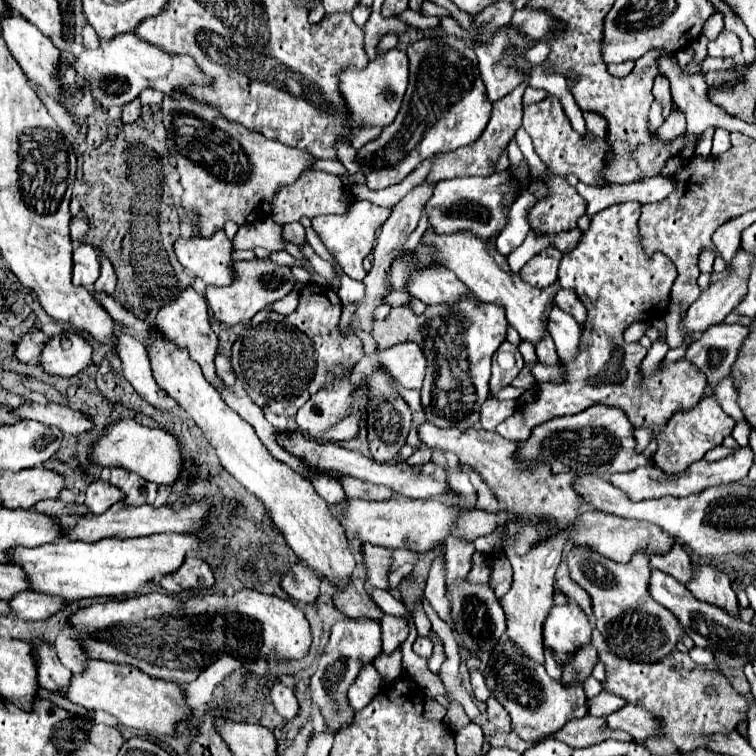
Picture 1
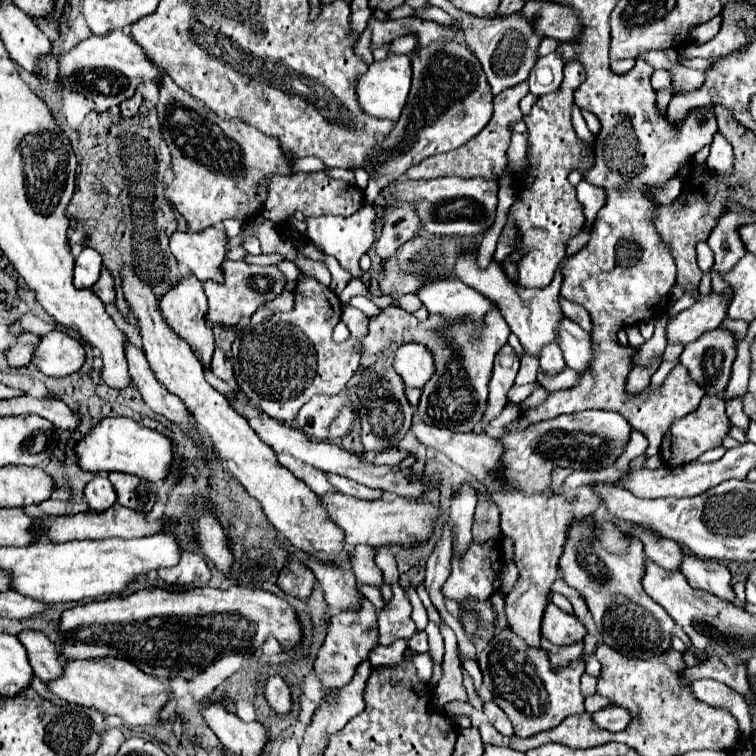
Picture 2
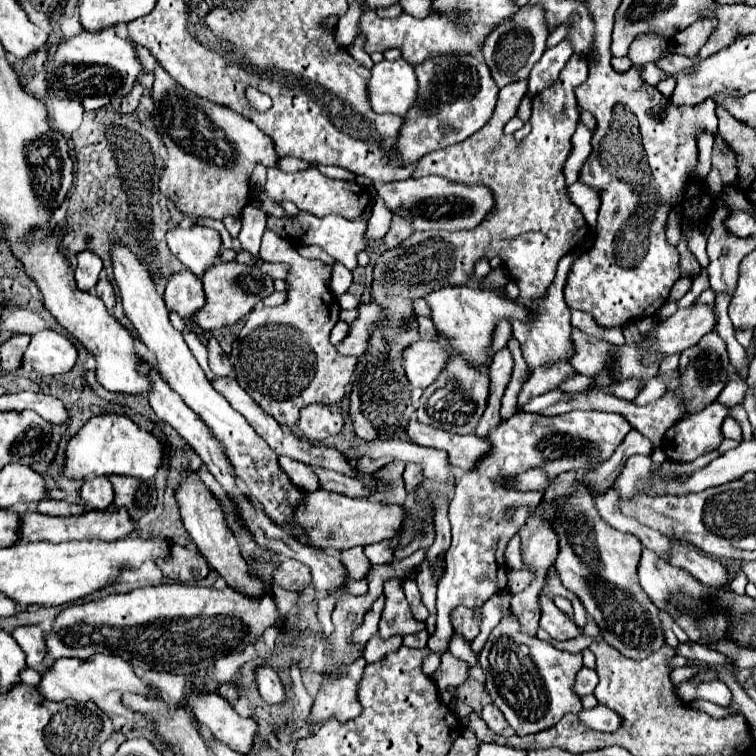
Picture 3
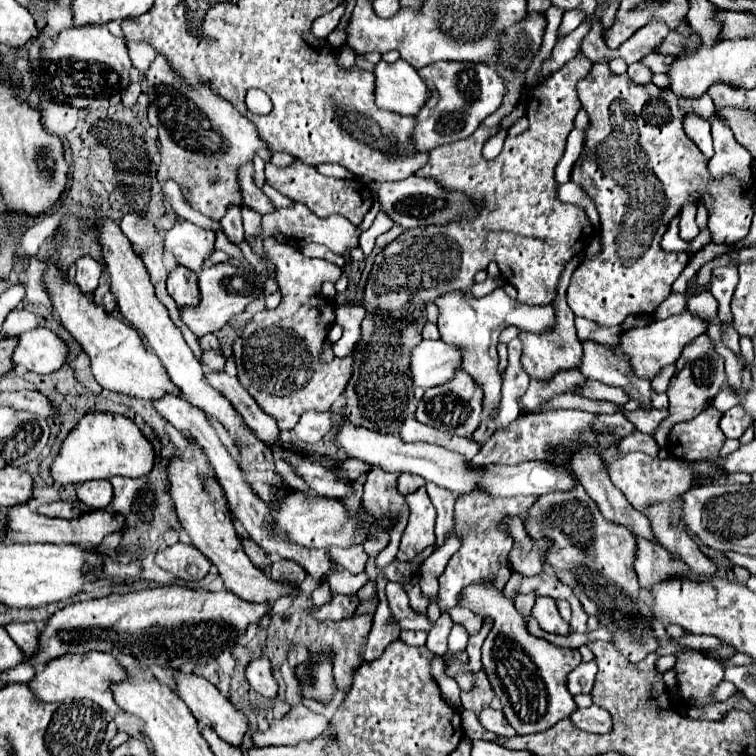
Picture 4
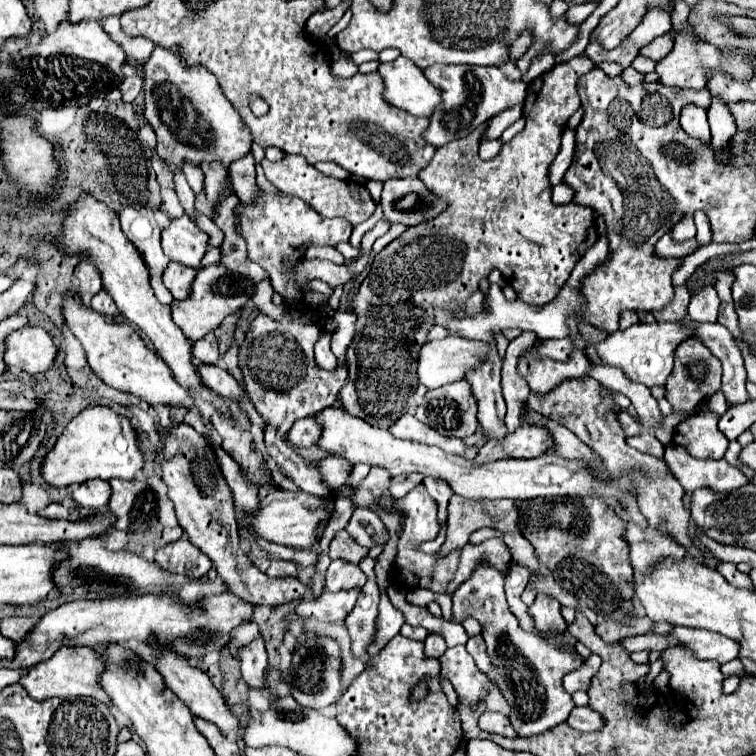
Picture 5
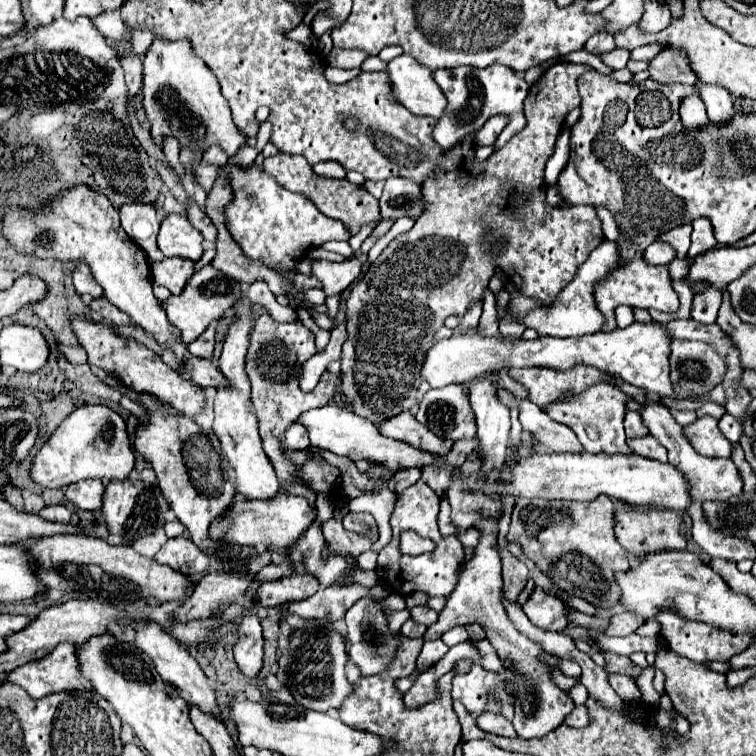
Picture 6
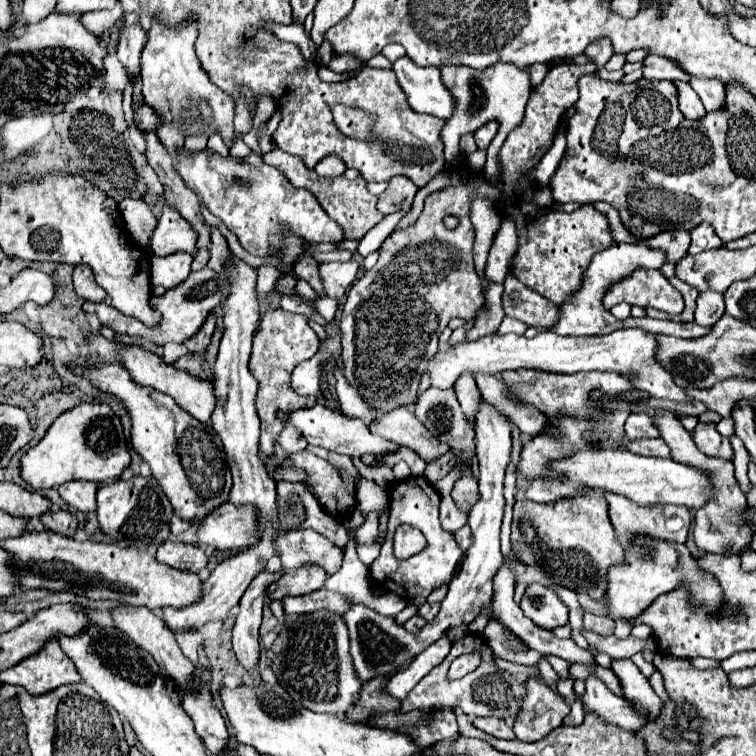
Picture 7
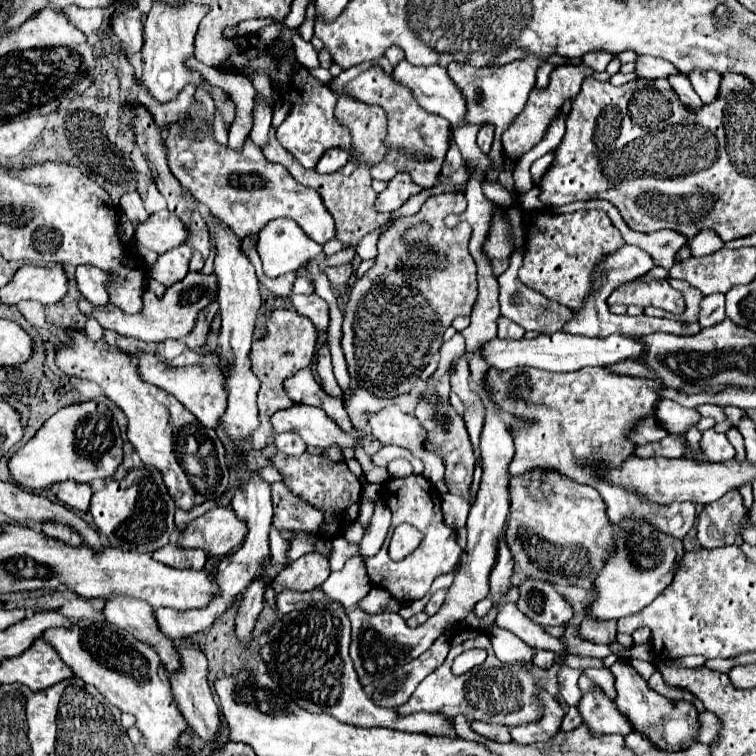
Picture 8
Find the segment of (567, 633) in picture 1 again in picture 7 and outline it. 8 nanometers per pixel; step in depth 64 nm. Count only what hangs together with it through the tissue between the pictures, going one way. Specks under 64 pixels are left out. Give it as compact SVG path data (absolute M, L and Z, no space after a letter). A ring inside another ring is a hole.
M530 584L524 592L520 608L534 624L546 630L568 624L568 606L544 584Z

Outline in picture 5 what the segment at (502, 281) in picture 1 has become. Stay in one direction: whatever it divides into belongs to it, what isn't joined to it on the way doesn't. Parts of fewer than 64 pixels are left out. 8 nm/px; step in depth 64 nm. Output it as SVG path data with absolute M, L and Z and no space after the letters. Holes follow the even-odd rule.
M576 348L572 360L566 364L554 364L554 360L522 360L518 364L518 374L528 382L534 394L544 396L564 380L584 380L584 376L588 378L588 368L588 360L584 360L584 354L580 348Z

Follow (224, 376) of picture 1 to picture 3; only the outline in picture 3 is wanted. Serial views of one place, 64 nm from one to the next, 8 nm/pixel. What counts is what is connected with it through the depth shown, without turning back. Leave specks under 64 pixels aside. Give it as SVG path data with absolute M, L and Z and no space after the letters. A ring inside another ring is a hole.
M208 332L206 336L206 342L208 342L208 364L210 364L210 370L214 372L214 376L228 376L230 372L230 362L228 362L228 356L224 354L224 350L220 348L218 340L214 338L212 332Z

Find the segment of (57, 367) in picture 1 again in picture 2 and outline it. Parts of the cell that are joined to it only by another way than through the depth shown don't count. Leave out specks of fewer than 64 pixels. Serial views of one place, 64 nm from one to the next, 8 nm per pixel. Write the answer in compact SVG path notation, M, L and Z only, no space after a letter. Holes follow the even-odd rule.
M52 330L40 338L32 364L46 376L68 376L84 364L84 348L68 334Z

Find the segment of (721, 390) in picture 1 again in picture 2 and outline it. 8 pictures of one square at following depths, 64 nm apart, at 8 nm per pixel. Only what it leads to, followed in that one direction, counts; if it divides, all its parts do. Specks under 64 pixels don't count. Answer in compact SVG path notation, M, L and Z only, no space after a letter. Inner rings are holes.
M734 398L734 400L730 400L726 404L726 414L728 414L728 418L730 418L732 424L736 424L738 428L742 428L744 432L748 430L748 422L750 420L748 420L748 416L742 410L742 400L740 398Z

